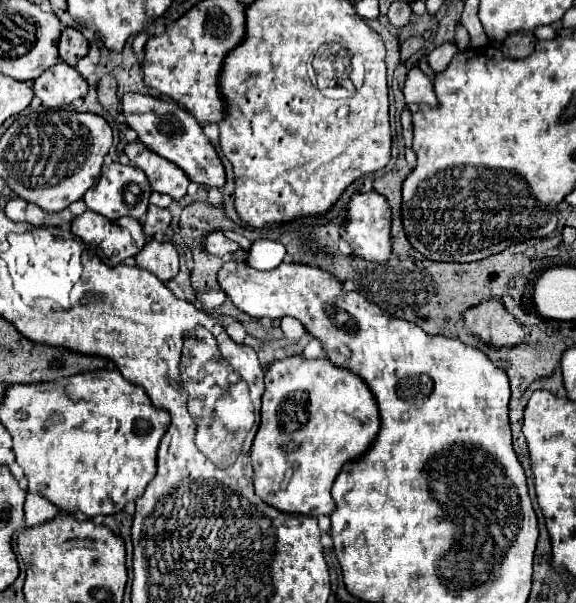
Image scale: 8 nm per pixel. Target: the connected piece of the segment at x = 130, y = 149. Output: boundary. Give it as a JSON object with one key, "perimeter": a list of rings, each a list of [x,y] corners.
{"perimeter":[[[131,142],[125,146],[125,154],[133,166],[141,168],[151,182],[151,188],[159,194],[167,194],[173,200],[181,200],[187,192],[189,178],[173,162],[157,156],[153,150],[145,148],[141,142]]]}

